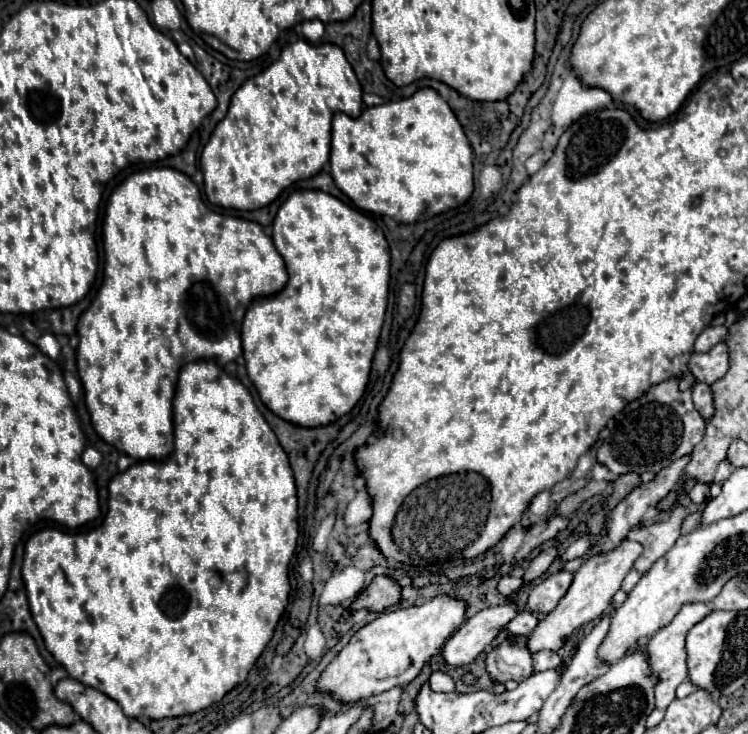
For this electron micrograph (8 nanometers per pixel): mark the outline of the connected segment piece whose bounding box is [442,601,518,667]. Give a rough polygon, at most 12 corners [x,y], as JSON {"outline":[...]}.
{"outline":[[516,603],[488,607],[442,647],[450,667],[472,663],[518,613]]}

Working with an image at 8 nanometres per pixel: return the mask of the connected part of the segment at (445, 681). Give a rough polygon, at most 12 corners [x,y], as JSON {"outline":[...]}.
{"outline":[[448,673],[430,675],[434,691],[455,691],[455,682]]}

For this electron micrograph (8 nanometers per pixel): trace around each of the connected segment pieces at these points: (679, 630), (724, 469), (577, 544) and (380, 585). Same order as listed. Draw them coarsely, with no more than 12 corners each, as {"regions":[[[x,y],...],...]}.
{"regions":[[[688,603],[650,637],[644,653],[656,683],[656,709],[688,679],[684,639],[710,613]],[[724,459],[714,475],[716,483],[724,483],[732,473],[730,459]],[[589,535],[579,537],[560,556],[563,562],[582,558],[591,548]],[[378,575],[350,605],[352,611],[384,611],[400,601],[394,579]]]}

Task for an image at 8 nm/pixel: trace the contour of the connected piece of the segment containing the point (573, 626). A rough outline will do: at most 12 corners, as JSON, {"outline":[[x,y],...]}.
{"outline":[[638,541],[592,555],[554,611],[524,635],[558,651],[600,617],[640,557]]}

